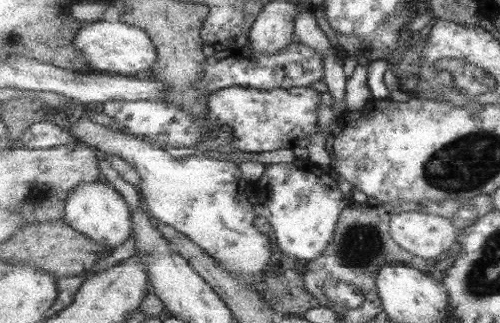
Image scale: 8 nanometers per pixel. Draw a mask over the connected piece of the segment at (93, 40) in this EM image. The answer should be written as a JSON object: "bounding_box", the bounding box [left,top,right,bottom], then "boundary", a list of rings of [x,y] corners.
{"bounding_box":[73,20,159,76],"boundary":[[[106,20],[83,24],[73,40],[75,47],[82,51],[93,72],[111,75],[142,76],[147,74],[159,59],[157,46],[150,35],[126,22],[106,22]]]}

